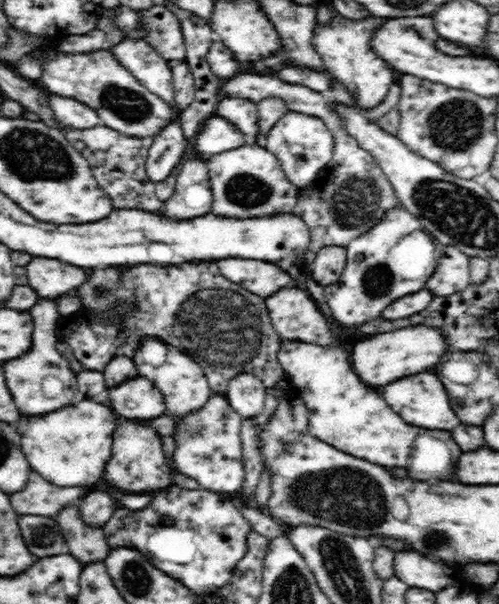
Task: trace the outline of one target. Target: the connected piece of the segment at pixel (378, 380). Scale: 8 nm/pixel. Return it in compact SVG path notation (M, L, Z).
M408 327L408 329L400 329L392 333L374 335L368 341L348 347L348 351L352 351L350 363L358 380L372 387L382 387L392 381L398 381L400 377L408 377L412 373L422 373L426 369L432 369L444 355L444 351L448 351L448 345L438 329Z

